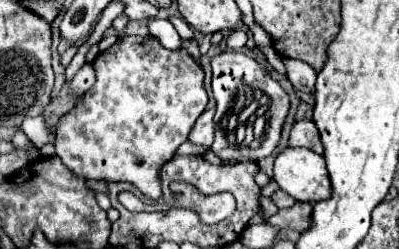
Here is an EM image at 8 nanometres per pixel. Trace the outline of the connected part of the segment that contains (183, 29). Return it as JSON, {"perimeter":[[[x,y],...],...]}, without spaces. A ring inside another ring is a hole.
{"perimeter":[[[171,17],[169,21],[173,23],[173,27],[175,27],[177,33],[181,35],[181,39],[193,39],[193,29],[191,29],[181,17]]]}

